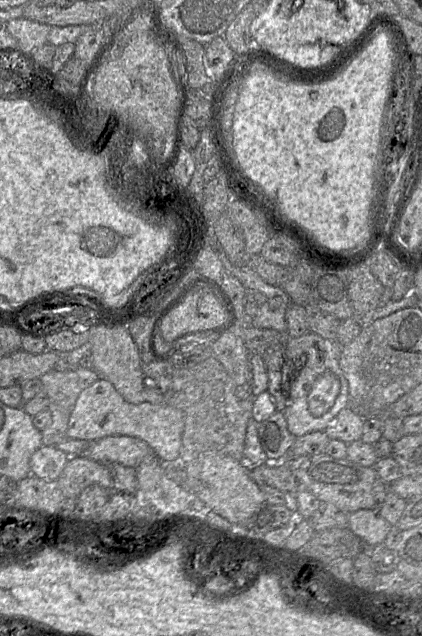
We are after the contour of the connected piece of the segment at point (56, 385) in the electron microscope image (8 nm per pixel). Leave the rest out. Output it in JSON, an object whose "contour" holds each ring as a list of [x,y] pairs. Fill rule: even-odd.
{"contour":[[[91,367],[51,370],[40,378],[51,413],[49,425],[41,430],[43,446],[56,446],[67,438],[69,418],[80,393],[98,378]]]}

